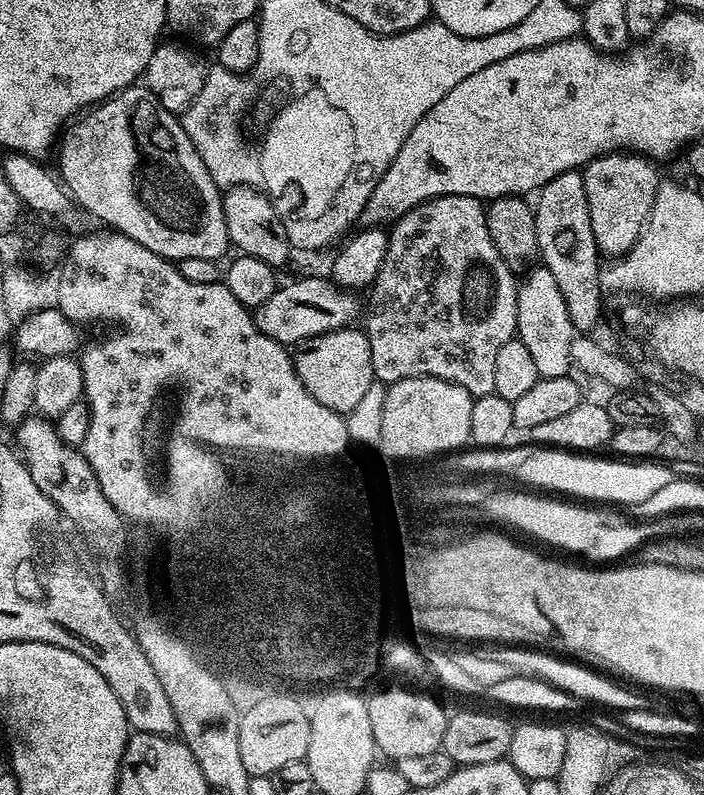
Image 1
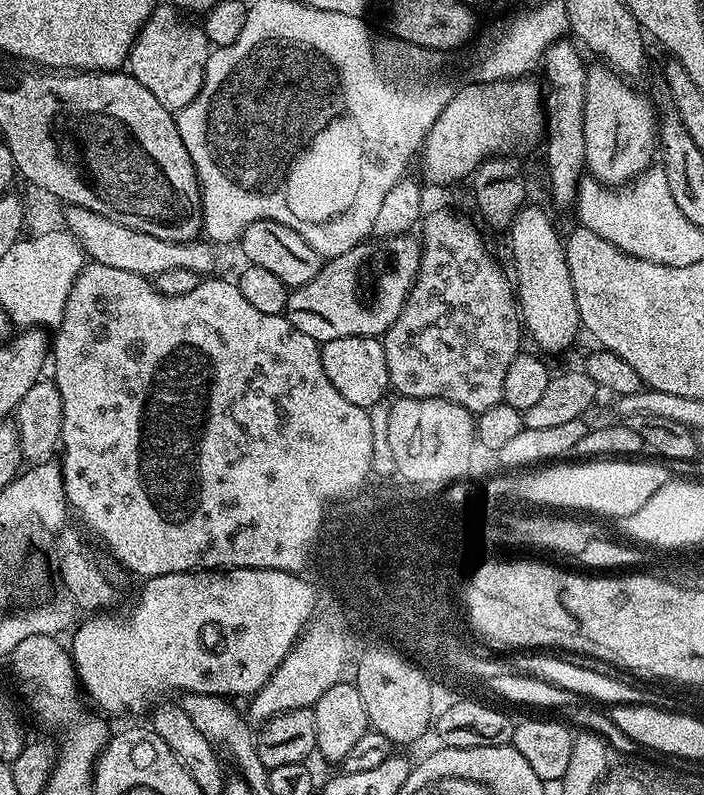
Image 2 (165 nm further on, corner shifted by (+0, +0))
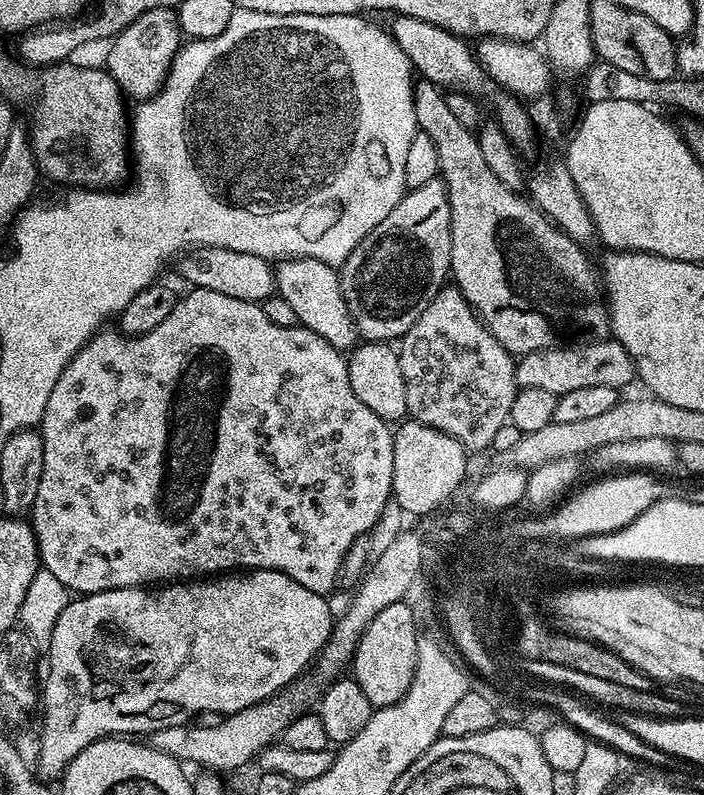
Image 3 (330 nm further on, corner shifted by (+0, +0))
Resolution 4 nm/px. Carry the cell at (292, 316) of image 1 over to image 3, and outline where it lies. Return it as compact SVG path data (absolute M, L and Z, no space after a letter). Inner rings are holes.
M441 177L425 185L409 189L354 250L339 265L340 289L356 324L357 333L368 342L392 342L408 332L447 281L452 267L452 235L450 234L450 202L448 187Z

